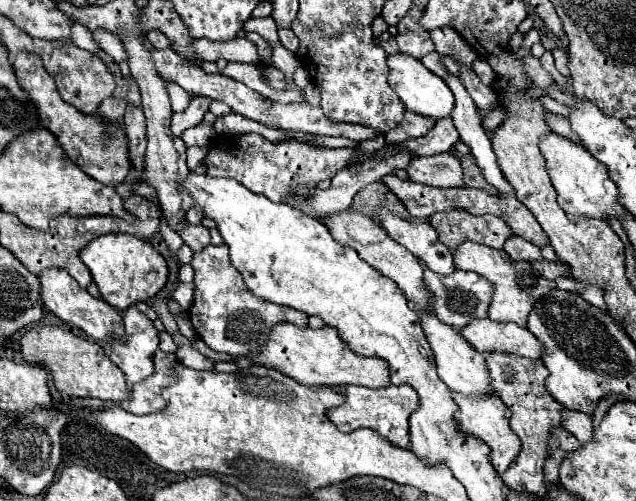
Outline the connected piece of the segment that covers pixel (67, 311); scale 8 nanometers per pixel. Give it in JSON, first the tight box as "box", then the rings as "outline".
{"box":[39,268,123,342],"outline":[[[61,268],[43,270],[39,274],[39,282],[41,282],[41,298],[43,298],[45,306],[53,314],[57,314],[63,322],[79,326],[83,332],[87,332],[97,342],[117,340],[123,334],[123,330],[121,330],[121,312],[115,310],[113,306],[105,304],[101,298],[91,296],[85,288],[81,288],[77,284],[77,280],[73,280],[69,276],[67,270],[61,270]]]}

